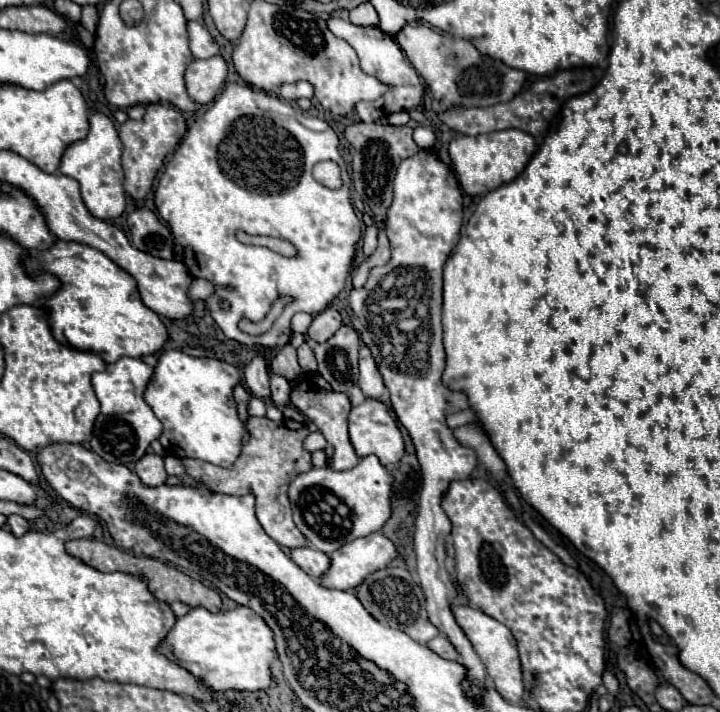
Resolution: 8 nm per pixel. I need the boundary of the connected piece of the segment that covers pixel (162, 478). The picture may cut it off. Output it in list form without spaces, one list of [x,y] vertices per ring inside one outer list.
[[[148,453],[144,455],[138,463],[136,463],[136,475],[140,477],[140,481],[144,485],[156,487],[156,485],[164,485],[166,483],[166,469],[164,469],[164,459],[160,455]]]

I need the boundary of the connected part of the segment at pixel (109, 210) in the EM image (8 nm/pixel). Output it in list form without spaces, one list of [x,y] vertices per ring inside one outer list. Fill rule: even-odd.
[[[94,113],[90,115],[90,131],[86,139],[72,143],[60,159],[60,167],[58,167],[60,173],[80,183],[80,195],[86,209],[90,211],[92,217],[102,221],[116,219],[126,209],[126,195],[122,187],[124,173],[120,165],[120,155],[122,155],[122,141],[114,129],[114,123],[106,115]]]

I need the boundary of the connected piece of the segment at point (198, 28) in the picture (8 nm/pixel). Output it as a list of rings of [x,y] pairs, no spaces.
[[[188,21],[188,39],[190,39],[190,51],[196,59],[208,59],[218,55],[218,43],[202,23]]]

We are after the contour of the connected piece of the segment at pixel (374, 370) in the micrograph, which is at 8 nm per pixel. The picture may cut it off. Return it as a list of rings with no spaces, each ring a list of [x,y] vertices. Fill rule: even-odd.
[[[360,347],[358,361],[360,361],[360,381],[358,381],[358,387],[364,393],[364,397],[388,403],[386,387],[382,383],[382,375],[378,373],[378,367],[376,367],[368,347]]]

